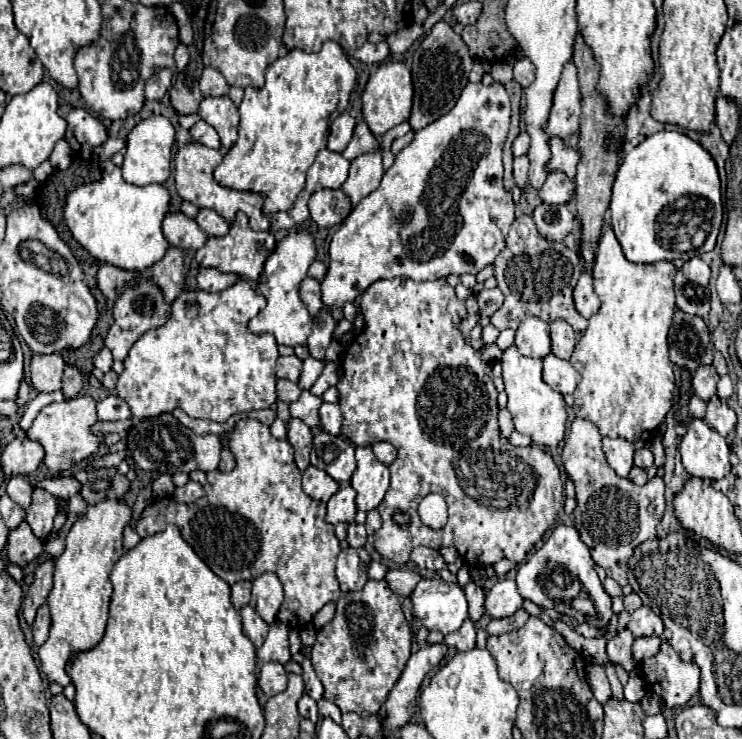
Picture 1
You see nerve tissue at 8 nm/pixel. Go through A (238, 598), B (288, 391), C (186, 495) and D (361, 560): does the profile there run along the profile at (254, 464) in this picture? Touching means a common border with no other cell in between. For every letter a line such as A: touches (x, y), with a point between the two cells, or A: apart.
A: touches (241, 580)
B: apart
C: touches (191, 502)
D: touches (335, 572)

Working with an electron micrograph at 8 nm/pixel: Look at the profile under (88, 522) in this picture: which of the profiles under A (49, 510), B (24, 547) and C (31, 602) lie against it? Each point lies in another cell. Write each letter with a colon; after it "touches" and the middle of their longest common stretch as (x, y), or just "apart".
A: apart
B: touches (63, 548)
C: touches (52, 578)

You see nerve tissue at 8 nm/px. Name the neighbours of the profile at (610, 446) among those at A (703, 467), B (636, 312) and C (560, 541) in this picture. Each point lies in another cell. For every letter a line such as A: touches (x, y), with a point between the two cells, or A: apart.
A: apart
B: touches (618, 437)
C: apart

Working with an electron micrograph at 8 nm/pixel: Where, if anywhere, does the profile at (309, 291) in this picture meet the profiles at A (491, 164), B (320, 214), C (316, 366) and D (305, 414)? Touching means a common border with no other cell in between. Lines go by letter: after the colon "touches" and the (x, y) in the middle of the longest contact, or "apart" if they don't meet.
A: touches (321, 300)
B: apart
C: apart
D: apart

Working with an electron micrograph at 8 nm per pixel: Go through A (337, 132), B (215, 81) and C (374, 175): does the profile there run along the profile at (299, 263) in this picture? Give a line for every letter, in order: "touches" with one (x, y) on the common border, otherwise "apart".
A: apart
B: apart
C: apart

